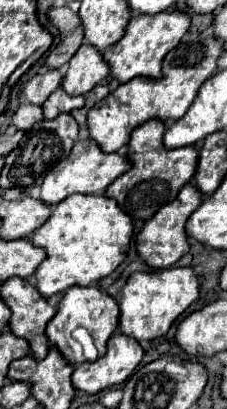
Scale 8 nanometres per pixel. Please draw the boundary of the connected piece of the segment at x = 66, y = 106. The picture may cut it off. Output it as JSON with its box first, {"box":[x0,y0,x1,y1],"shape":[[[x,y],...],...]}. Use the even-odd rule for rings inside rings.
{"box":[42,89,84,119],"shape":[[[58,89],[46,99],[46,103],[42,103],[42,113],[44,113],[44,119],[54,119],[60,113],[70,113],[72,109],[78,109],[78,107],[84,107],[84,97],[72,97],[72,95],[66,95],[62,89]]]}

